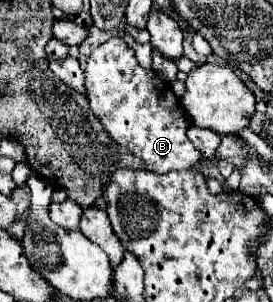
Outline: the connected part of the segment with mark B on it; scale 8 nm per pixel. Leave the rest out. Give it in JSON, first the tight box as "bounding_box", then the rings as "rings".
{"bounding_box":[85,37,201,171],"rings":[[[111,37],[89,55],[85,67],[85,89],[89,93],[87,99],[91,111],[99,117],[113,141],[143,159],[147,171],[183,171],[191,169],[191,165],[201,159],[201,153],[197,153],[187,137],[191,121],[185,111],[179,111],[179,99],[155,71],[143,69],[137,63],[133,49],[127,47],[123,39]]]}

